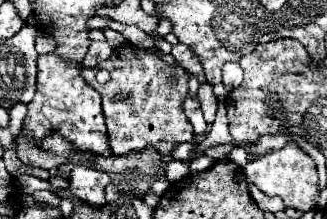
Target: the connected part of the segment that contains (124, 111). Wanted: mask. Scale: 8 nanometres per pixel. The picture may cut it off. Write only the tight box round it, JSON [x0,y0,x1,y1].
[85,45,195,157]

